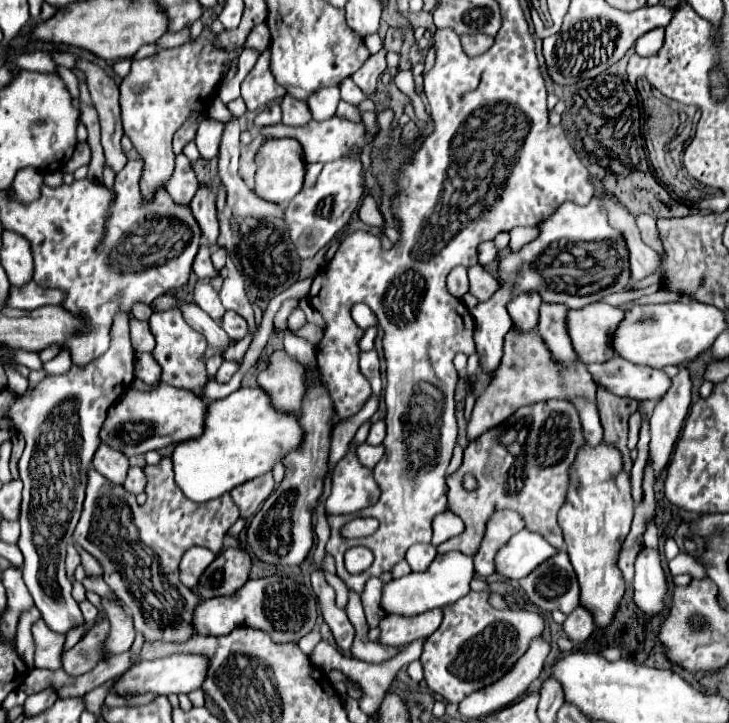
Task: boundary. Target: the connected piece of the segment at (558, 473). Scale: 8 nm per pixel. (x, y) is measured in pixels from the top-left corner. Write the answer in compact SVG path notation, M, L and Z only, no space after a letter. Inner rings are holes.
M549 400L523 406L499 426L493 426L477 440L471 440L465 448L463 464L455 474L447 476L449 506L451 512L455 512L465 522L465 530L463 534L437 546L437 552L445 554L451 550L459 550L463 554L475 554L491 514L495 514L499 508L517 510L517 514L523 516L529 532L539 532L555 548L563 548L563 536L557 524L557 510L563 504L569 486L567 474L569 466L577 454L577 448L583 442L585 438L581 434L577 410L567 400ZM541 444L543 444L543 464L539 464ZM467 472L471 472L479 482L477 490L473 492L467 492L461 486L461 478ZM501 472L503 472L503 488L501 488Z

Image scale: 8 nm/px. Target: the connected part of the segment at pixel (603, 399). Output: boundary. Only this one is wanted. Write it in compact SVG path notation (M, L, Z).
M597 386L597 408L601 416L601 424L605 430L605 442L617 446L623 454L625 460L625 470L631 472L631 458L629 458L629 448L627 448L627 420L633 412L637 412L639 402L633 398L617 396L605 390L605 386Z

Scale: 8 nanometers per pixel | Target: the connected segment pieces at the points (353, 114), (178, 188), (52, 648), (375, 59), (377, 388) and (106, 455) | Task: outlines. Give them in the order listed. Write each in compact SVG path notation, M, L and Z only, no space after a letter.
M343 100L339 102L339 108L337 108L337 116L343 116L343 118L355 120L355 122L359 122L359 120L361 120L357 106L353 106L353 104L347 104L347 102L343 102Z
M179 154L177 162L175 162L175 172L173 172L171 180L167 182L169 196L179 206L189 208L189 202L191 202L191 198L195 198L199 188L201 188L201 184L199 184L199 180L191 168L191 162L187 160L185 154Z
M41 618L33 624L31 630L37 644L35 666L47 670L59 670L65 646L65 634L53 634L53 630L49 630Z
M379 50L351 78L363 90L363 94L367 98L375 98L379 92L377 82L379 82L379 76L385 72L385 68L387 68L385 66L385 50Z
M375 350L369 352L361 352L361 360L359 360L361 372L363 376L369 380L373 394L379 396L381 394L381 372L379 372L379 356Z
M101 444L93 456L93 466L99 474L103 474L105 478L109 478L115 484L123 484L125 482L125 474L129 470L129 460L125 458L125 454L113 450L111 446Z

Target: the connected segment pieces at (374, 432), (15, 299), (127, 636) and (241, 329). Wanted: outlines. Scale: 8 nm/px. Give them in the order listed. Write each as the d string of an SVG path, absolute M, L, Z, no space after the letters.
M379 420L379 422L371 424L369 436L367 436L367 444L377 446L377 444L381 444L381 442L383 442L383 438L385 438L385 422L383 422L383 420Z
M29 282L23 288L11 288L11 296L7 300L7 306L21 308L21 310L33 310L45 304L57 304L65 300L65 292L57 288L41 288L35 282Z
M103 598L103 606L109 614L111 620L111 630L109 630L109 638L105 642L105 648L109 654L121 654L127 652L135 640L135 628L131 624L131 618L125 614L123 608L119 608L117 604L109 602Z
M225 312L223 316L223 328L233 340L241 340L247 334L247 322L237 312Z

